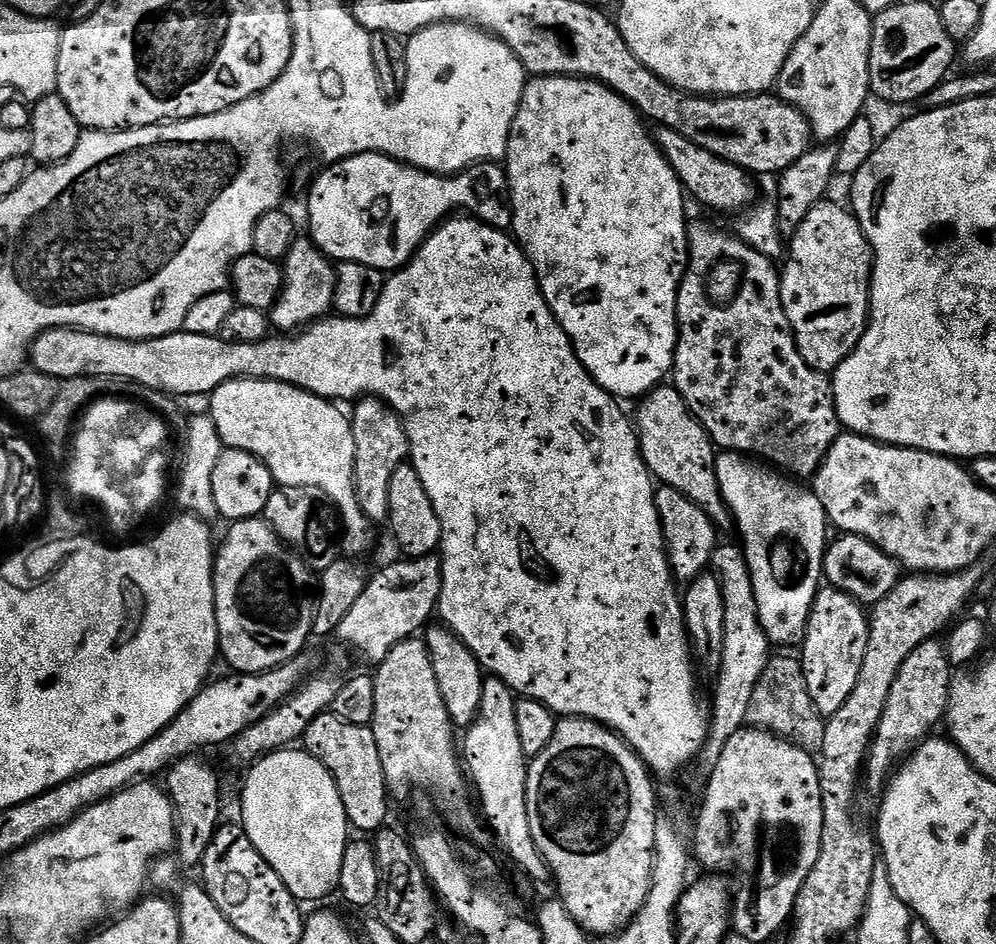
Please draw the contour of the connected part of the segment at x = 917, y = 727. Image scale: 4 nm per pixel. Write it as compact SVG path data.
M933 638L922 642L918 650L910 653L906 662L902 662L890 686L882 716L868 745L862 769L866 780L872 784L883 785L901 760L931 733L928 731L939 720L941 723L945 719L948 711L948 695L954 679L954 665L948 661L947 647L938 641L939 639Z

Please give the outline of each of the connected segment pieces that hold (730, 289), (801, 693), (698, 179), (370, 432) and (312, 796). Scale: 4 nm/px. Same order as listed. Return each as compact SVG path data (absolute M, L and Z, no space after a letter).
M692 220L688 225L688 259L684 270L684 277L680 279L680 293L678 294L678 306L676 307L676 357L672 363L672 371L670 373L671 383L682 394L682 398L688 403L688 408L692 415L696 417L696 421L705 428L709 436L712 437L712 443L716 445L717 449L724 452L742 452L753 458L759 458L761 461L767 462L769 465L775 466L777 469L783 470L785 473L791 474L796 478L804 478L800 476L808 476L807 478L815 477L816 471L824 463L824 456L828 452L833 442L842 434L842 425L840 423L840 415L836 412L836 399L832 393L832 381L825 373L814 370L810 366L806 366L806 362L802 358L802 354L796 345L796 336L792 332L790 322L786 318L786 310L782 306L782 294L780 293L780 273L779 267L775 268L773 257L764 256L758 250L754 250L746 241L741 240L739 235L728 232L723 232L720 228L715 228L712 224L707 224L704 220Z
M773 655L766 670L762 670L762 678L758 678L758 686L754 686L747 723L812 750L820 743L824 722L825 717L820 715L810 698L810 690L806 690L803 663L797 657L795 660L792 656Z
M657 127L654 139L664 157L670 162L674 174L680 177L680 182L691 199L693 196L694 199L701 200L706 207L714 208L718 212L741 211L740 213L743 213L757 199L756 184L752 181L755 180L753 173L710 154L710 150L699 148L697 144L690 142L690 138L682 138L682 134L669 128Z
M361 398L350 412L354 434L354 486L358 506L370 522L387 521L390 510L390 478L394 470L409 459L408 439L400 416L383 400Z
M303 750L273 752L253 763L251 768L248 780L252 784L245 786L244 801L240 804L244 811L244 833L250 838L250 842L254 842L258 854L262 854L266 862L270 862L278 878L286 882L286 890L290 890L296 901L320 900L331 892L333 895L340 887L342 854L346 854L350 839L350 825L342 806L342 798L338 794L338 786L334 786L334 778L330 778L322 762Z

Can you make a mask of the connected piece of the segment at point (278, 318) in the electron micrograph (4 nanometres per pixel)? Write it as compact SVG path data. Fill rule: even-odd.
M297 238L282 261L284 289L270 309L270 324L284 334L292 334L317 320L325 319L333 311L332 299L336 285L333 261L325 256L311 239Z

